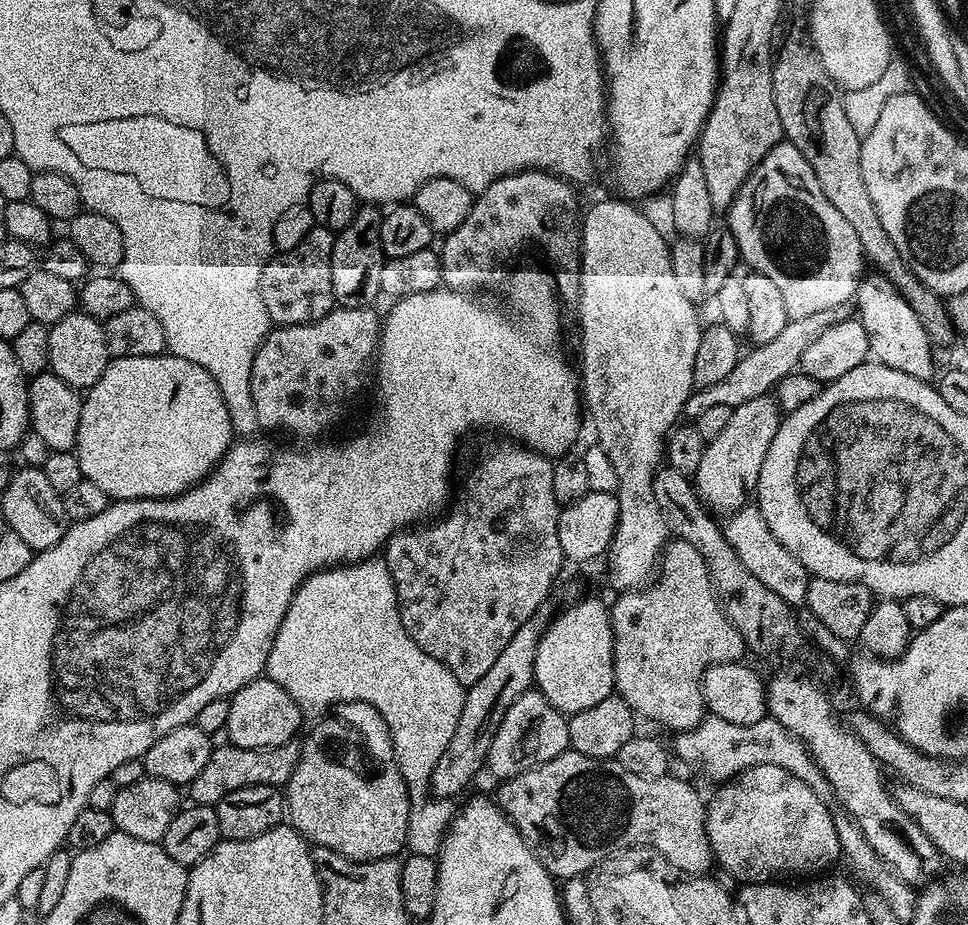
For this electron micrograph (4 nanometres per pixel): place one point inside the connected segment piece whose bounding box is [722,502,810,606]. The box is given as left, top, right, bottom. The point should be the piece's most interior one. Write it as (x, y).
(758, 550)

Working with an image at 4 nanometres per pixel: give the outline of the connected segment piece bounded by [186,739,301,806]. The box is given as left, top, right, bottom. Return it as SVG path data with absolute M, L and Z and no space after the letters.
M299 739L286 742L282 746L270 746L269 748L259 748L250 750L249 748L239 748L227 742L222 746L213 747L210 754L210 762L202 766L198 778L194 778L192 783L187 785L186 792L192 795L192 804L206 804L215 806L226 798L226 794L234 794L234 790L242 790L246 786L274 786L280 788L287 785L288 779L294 774L294 766L298 766L300 761Z

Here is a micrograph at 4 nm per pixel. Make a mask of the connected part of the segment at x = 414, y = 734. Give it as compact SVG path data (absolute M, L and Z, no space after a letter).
M369 558L360 561L358 564L325 568L323 572L312 573L294 594L292 605L286 610L286 618L282 618L282 626L278 626L274 646L270 646L266 676L267 679L278 682L278 686L282 686L282 690L286 690L286 694L290 694L290 698L294 698L294 702L298 702L300 711L305 717L312 716L315 712L324 712L320 714L331 713L328 711L335 704L344 703L369 704L384 719L384 724L388 727L388 736L392 739L392 752L396 755L394 767L400 771L408 787L407 851L414 856L435 857L444 841L444 833L447 832L448 825L452 822L454 808L451 808L453 805L449 801L437 800L430 795L432 775L434 774L434 766L438 766L438 758L442 758L442 753L446 751L446 746L450 746L450 738L454 738L454 726L458 726L458 717L462 714L462 702L464 701L466 688L465 685L458 682L458 678L454 678L454 674L449 668L442 666L442 662L438 662L438 658L430 658L430 654L426 654L426 650L422 650L422 646L418 646L418 642L414 642L414 638L410 638L410 634L406 634L406 626L402 626L402 618L398 610L394 582L390 578L388 565L384 563L383 559Z

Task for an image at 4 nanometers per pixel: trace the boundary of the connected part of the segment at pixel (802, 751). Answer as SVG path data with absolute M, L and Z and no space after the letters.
M708 714L698 722L696 728L689 732L675 733L671 751L680 760L693 764L698 771L704 772L708 780L727 782L754 766L782 766L790 774L802 778L808 785L817 790L825 787L822 770L810 762L808 749L797 736L792 736L777 720L765 718L750 726L738 726L734 722L726 722L726 718Z

